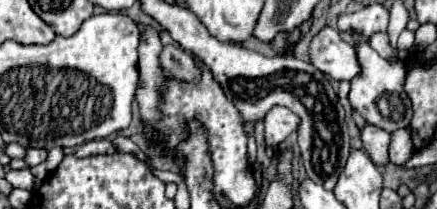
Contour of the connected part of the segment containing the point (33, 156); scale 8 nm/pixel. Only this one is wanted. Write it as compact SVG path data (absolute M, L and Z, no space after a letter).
M26 149L24 163L26 163L28 167L34 167L34 165L38 165L38 163L46 161L46 155L48 155L48 151L46 151L46 149Z

